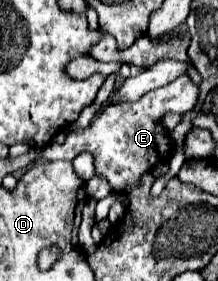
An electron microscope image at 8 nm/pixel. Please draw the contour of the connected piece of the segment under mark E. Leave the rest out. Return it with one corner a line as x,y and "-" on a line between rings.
180,76
162,88
150,90
142,100
134,104
106,106
86,128
80,128
74,122
72,126
68,126
66,142
48,144
42,156
46,160
74,160
78,154
90,152
94,156
94,170
108,182
110,192
126,194
132,186
138,184
142,174
152,172
156,164
172,158
172,138
164,128
162,118
168,112
186,114
194,110
196,102
198,86
194,86
188,76

